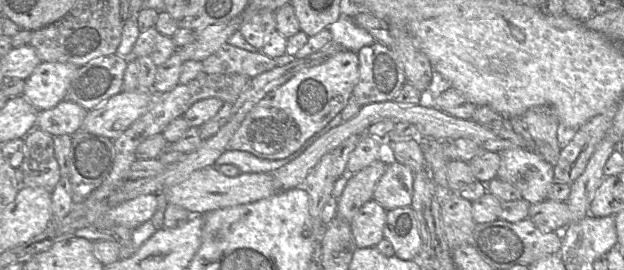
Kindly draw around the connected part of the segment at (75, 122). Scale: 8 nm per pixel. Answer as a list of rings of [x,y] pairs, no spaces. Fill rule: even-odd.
[[[63,100],[55,107],[39,111],[36,128],[52,136],[71,135],[81,130],[87,110],[77,103]]]

